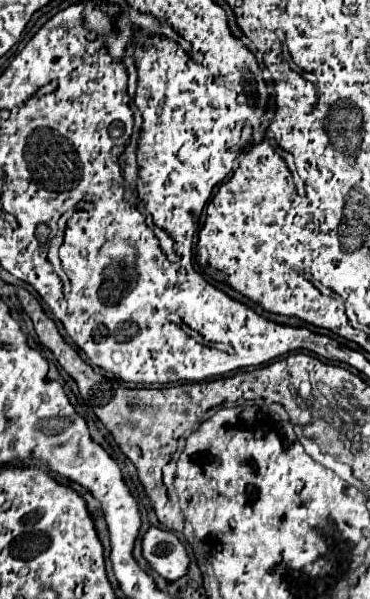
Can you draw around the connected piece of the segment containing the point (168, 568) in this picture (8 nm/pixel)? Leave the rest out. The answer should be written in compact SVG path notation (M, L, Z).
M151 526L143 538L143 556L151 568L169 582L175 582L189 572L189 554L171 530Z

